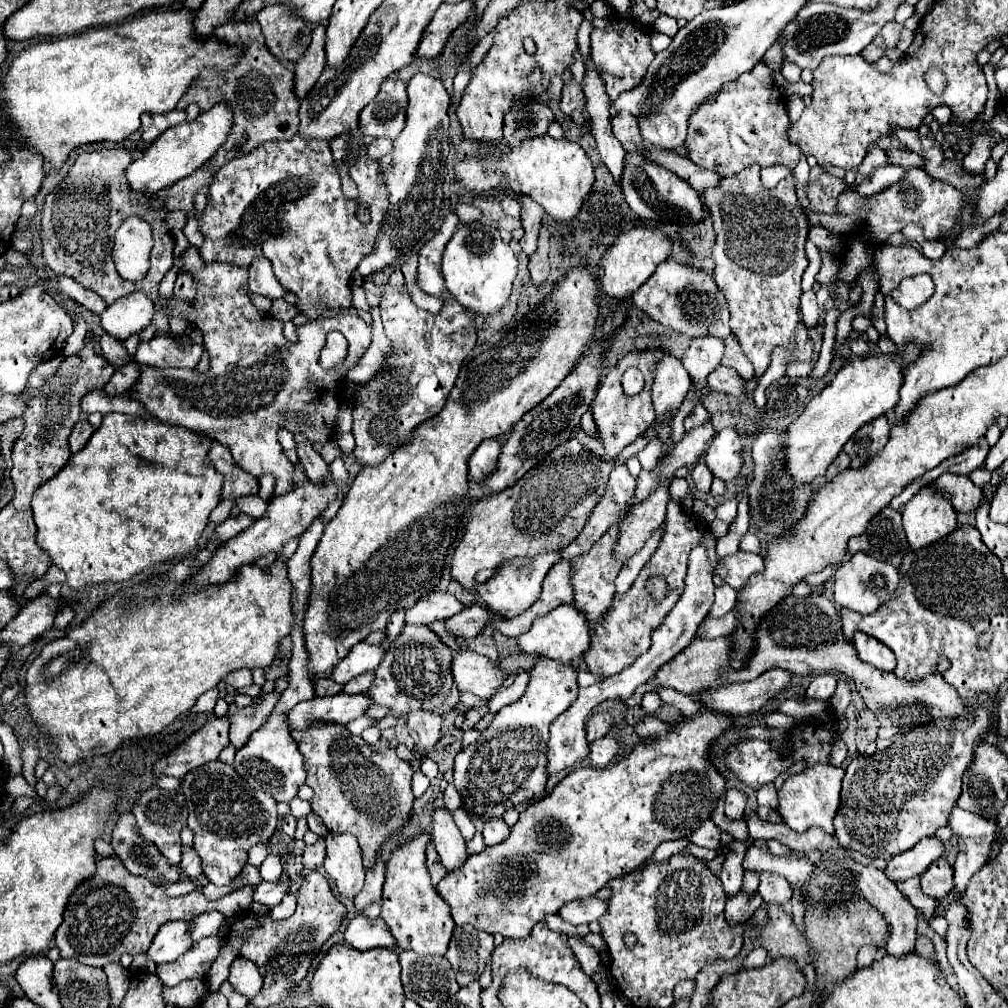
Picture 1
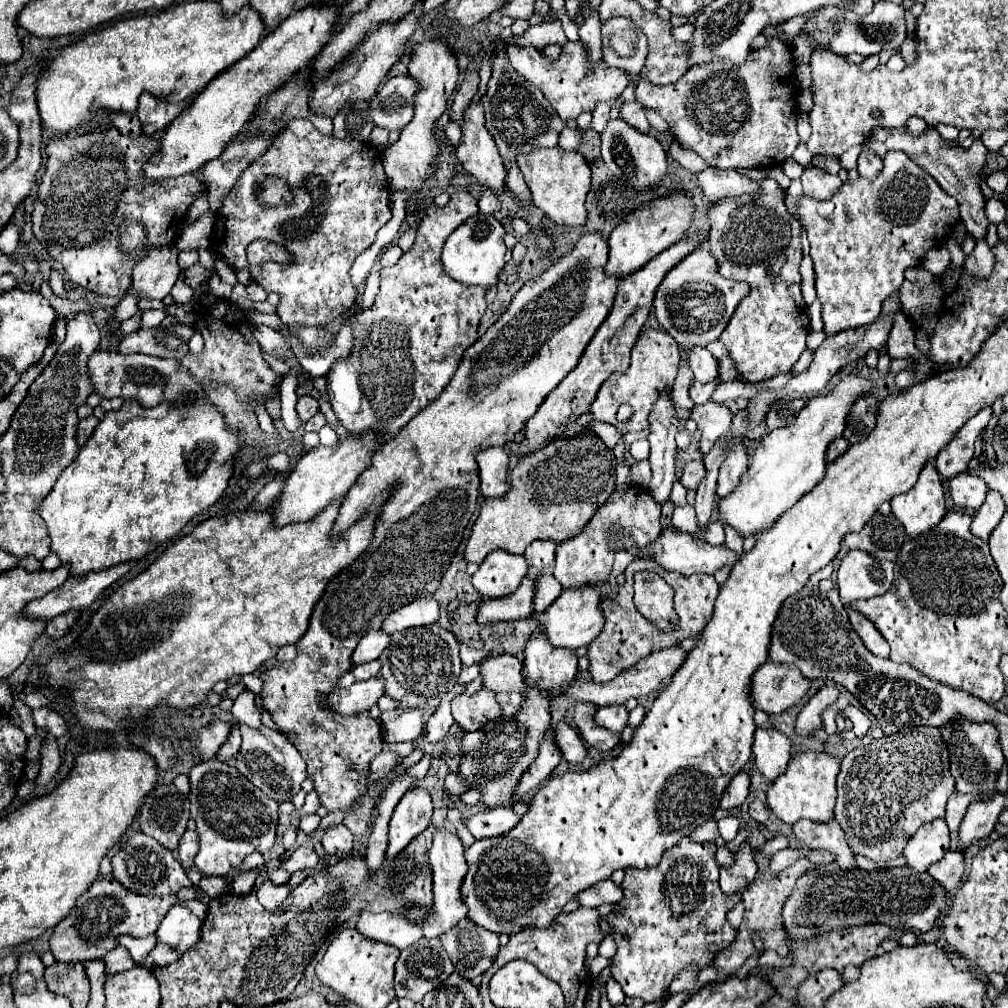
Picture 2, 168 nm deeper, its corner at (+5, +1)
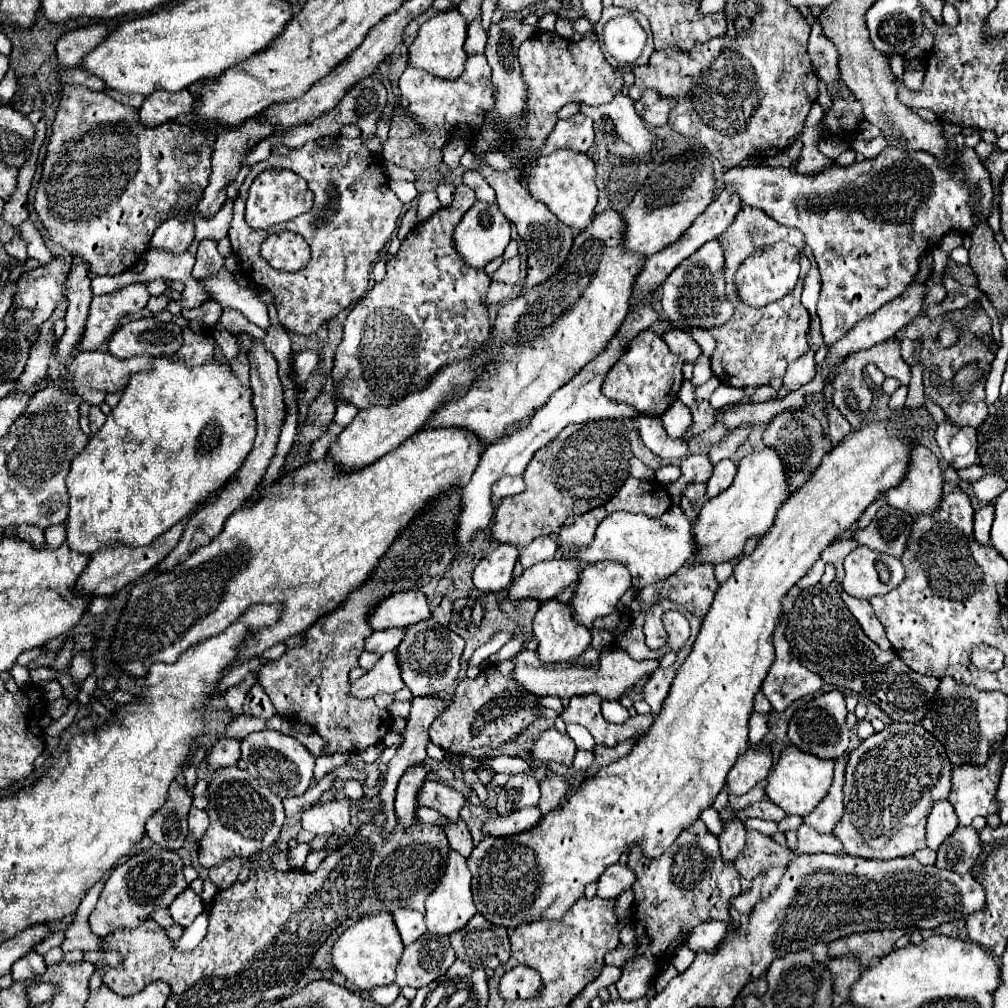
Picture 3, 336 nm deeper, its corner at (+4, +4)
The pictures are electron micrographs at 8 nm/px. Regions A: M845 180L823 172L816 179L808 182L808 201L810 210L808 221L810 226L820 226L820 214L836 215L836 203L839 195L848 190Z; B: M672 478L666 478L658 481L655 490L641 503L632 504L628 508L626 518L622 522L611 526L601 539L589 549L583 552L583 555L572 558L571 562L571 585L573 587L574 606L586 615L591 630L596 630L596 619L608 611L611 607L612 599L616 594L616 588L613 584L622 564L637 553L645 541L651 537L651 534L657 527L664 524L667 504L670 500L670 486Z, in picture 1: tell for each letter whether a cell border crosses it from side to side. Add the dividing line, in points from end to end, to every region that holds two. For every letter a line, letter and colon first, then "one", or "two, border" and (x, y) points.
A: one
B: two, border (618, 523), (619, 535), (613, 549), (613, 555), (622, 563)

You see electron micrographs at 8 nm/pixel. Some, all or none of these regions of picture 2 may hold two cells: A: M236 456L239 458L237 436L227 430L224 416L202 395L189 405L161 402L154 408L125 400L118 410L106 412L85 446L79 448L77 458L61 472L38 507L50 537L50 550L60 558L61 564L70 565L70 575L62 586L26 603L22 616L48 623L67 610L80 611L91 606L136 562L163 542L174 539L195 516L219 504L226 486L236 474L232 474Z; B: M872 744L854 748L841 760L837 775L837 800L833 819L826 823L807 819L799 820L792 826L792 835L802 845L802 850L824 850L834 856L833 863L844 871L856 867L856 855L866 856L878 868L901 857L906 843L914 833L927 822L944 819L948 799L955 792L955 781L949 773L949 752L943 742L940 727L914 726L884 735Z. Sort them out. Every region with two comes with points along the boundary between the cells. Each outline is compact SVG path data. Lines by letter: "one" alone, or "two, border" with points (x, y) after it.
A: two, border (135, 562), (133, 560), (125, 561), (108, 569), (89, 572), (80, 576), (70, 575)
B: two, border (833, 818), (841, 827), (845, 835), (845, 842), (855, 855)

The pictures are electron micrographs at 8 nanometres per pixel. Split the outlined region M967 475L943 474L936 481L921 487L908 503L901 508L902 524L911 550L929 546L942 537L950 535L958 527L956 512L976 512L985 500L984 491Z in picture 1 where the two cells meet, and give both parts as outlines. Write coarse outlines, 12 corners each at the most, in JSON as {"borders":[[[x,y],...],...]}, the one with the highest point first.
{"borders":[[[943,474],[930,486],[955,512],[976,512],[986,497],[967,475]],[[930,484],[901,508],[911,550],[958,527],[946,494]]]}

